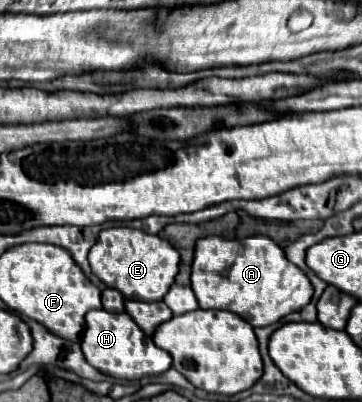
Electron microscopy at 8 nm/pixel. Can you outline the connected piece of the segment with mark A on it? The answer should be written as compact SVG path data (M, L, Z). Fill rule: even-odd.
M221 236L199 238L191 288L199 300L199 308L229 310L253 328L275 324L279 318L307 306L313 296L313 286L303 270L293 266L283 250L267 236L249 236L243 240L227 240Z

